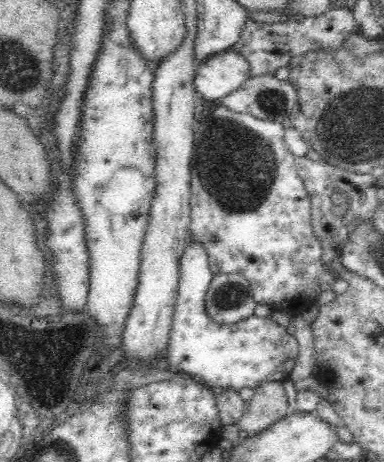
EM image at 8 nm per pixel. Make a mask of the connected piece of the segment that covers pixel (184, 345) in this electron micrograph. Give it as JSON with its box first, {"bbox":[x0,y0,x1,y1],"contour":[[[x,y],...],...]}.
{"bbox":[167,237,299,392],"contour":[[[188,237],[186,249],[179,261],[179,288],[167,345],[168,365],[171,371],[191,375],[196,381],[203,381],[214,389],[234,389],[236,392],[244,388],[256,389],[266,382],[283,382],[288,379],[298,357],[299,346],[295,336],[288,334],[286,328],[276,324],[270,316],[260,317],[254,313],[229,326],[212,321],[204,309],[204,293],[212,276],[206,249]]]}

